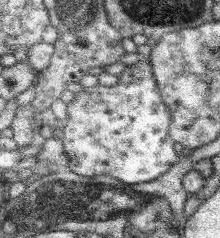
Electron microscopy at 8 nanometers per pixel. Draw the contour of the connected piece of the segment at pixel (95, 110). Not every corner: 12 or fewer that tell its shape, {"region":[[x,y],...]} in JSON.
{"region":[[151,60],[68,105],[68,172],[154,182],[182,160]]}

